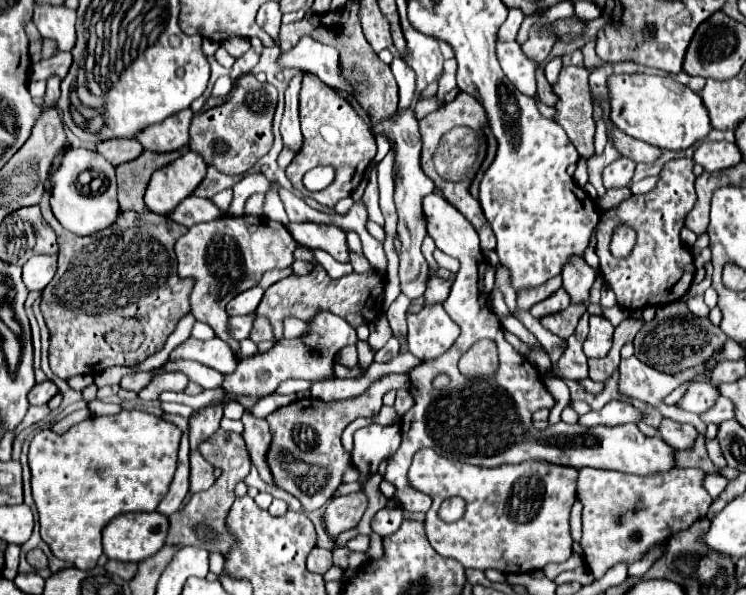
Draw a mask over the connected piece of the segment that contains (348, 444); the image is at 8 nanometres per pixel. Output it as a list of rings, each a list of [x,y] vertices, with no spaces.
[[[355,419],[345,431],[343,431],[343,447],[345,447],[345,451],[353,451],[353,433],[359,429],[359,427],[365,427],[365,425],[369,425],[369,423],[373,423],[373,421],[369,421],[369,419]]]

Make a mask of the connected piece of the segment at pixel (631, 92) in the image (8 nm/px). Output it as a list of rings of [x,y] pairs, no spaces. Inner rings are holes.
[[[611,75],[607,79],[607,91],[611,99],[609,119],[617,129],[629,137],[641,139],[659,149],[683,151],[695,141],[701,141],[711,131],[707,109],[695,91],[675,83],[669,75]]]

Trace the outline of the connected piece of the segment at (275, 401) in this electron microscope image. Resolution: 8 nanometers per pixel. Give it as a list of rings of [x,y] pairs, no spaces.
[[[267,395],[267,397],[263,397],[261,401],[257,401],[253,407],[249,407],[247,411],[251,413],[251,415],[255,415],[255,417],[261,417],[261,419],[265,419],[269,413],[273,413],[277,407],[283,407],[283,405],[289,405],[289,403],[293,403],[297,397],[295,395]]]

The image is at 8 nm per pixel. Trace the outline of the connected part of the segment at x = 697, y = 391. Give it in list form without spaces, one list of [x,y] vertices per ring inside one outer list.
[[[691,383],[685,395],[677,401],[677,407],[691,413],[703,413],[707,411],[707,407],[711,407],[711,403],[715,403],[717,397],[719,391],[715,391],[715,387],[711,387],[709,383]]]

